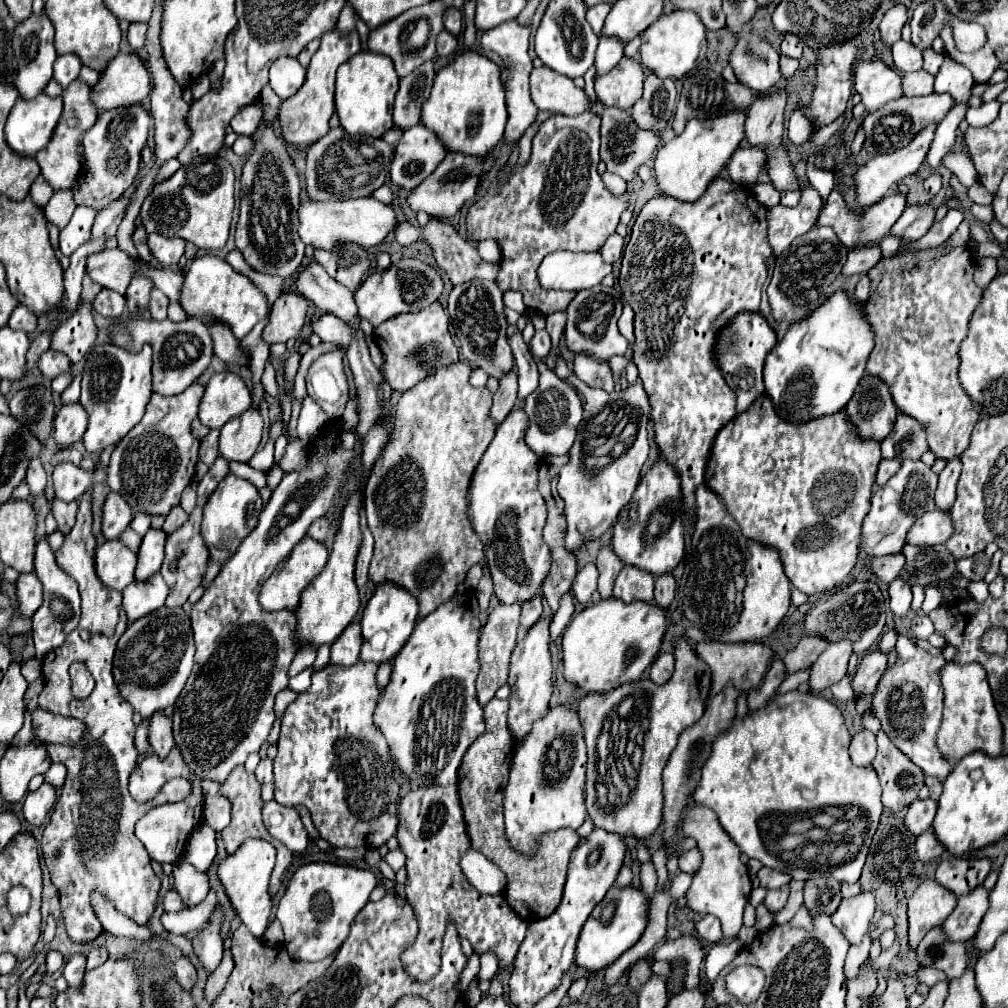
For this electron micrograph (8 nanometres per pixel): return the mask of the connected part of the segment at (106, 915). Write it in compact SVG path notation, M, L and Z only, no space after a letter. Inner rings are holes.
M98 894L92 896L92 906L94 906L94 910L96 910L96 914L98 914L104 930L110 932L110 934L114 934L114 936L124 936L124 938L132 938L132 940L140 940L140 942L150 942L150 938L154 936L150 932L150 928L134 924L130 918L122 916L120 912L116 912L112 908L112 904L108 904Z

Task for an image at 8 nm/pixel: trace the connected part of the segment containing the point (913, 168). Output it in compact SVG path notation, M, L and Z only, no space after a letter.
M936 124L928 126L924 132L920 132L920 136L916 136L916 140L912 140L912 144L908 144L908 148L900 148L892 154L882 154L882 156L874 156L868 164L860 166L856 170L856 174L852 174L852 180L854 180L854 188L856 188L856 202L860 206L872 206L876 204L878 200L884 198L884 194L894 188L898 182L902 182L906 176L910 174L916 174L924 162L924 156L930 148L930 142L932 142L932 136L934 136L934 128Z

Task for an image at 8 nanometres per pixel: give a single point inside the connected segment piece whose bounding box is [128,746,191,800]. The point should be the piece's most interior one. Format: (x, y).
(149, 776)

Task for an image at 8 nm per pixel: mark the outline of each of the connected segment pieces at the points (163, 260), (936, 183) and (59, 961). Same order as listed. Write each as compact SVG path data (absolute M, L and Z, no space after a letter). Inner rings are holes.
M148 234L148 246L154 254L154 258L162 264L162 266L170 266L176 264L180 260L180 256L184 254L184 240L178 238L166 238L162 234Z
M932 172L926 180L924 180L924 190L930 194L930 196L936 196L942 188L942 178L938 172Z
M50 950L50 952L46 954L46 974L54 974L62 964L64 964L64 958L62 958L60 952Z

